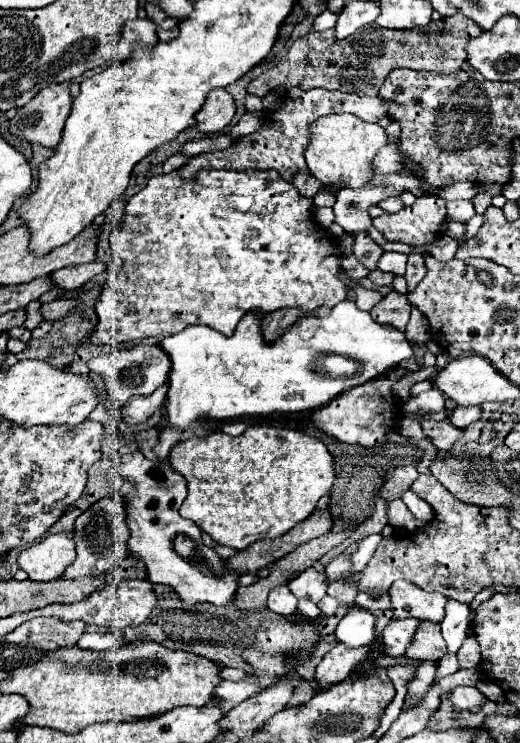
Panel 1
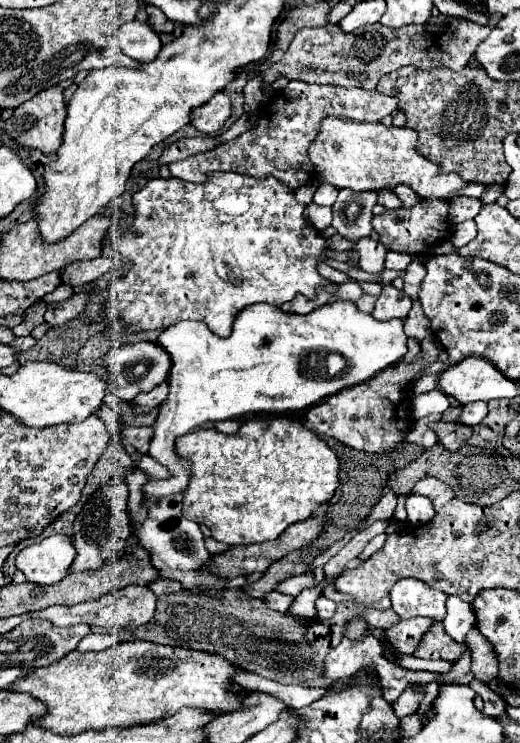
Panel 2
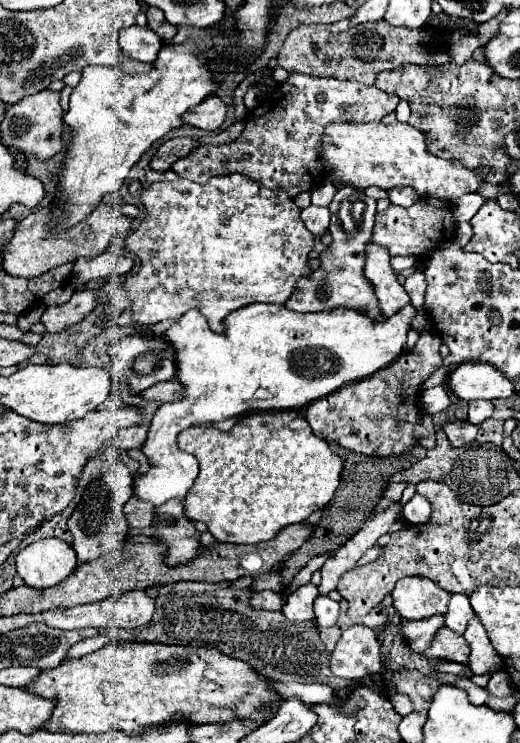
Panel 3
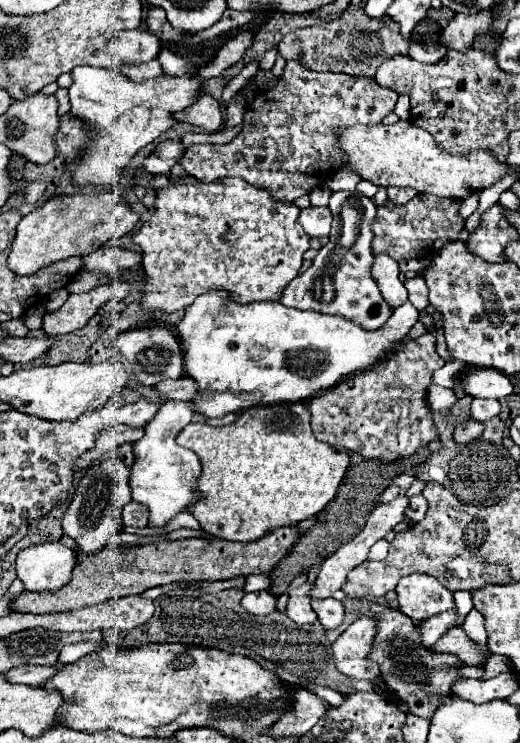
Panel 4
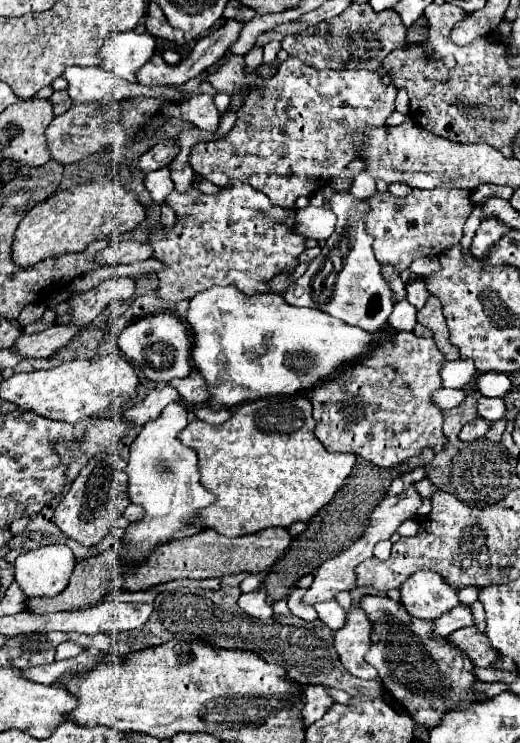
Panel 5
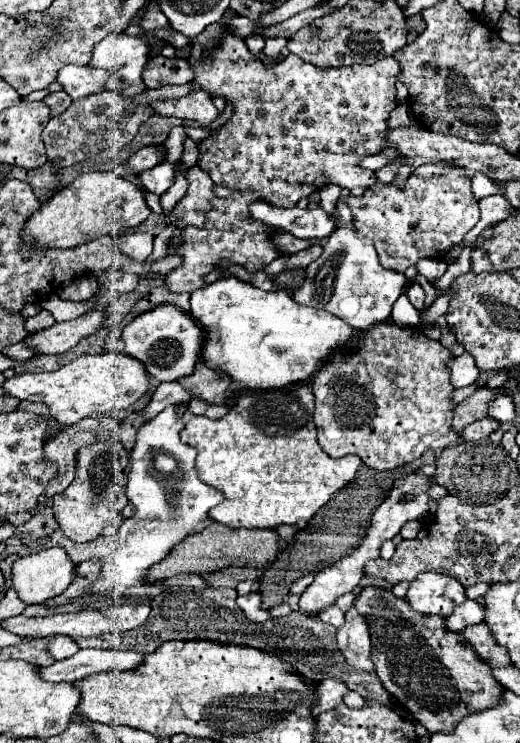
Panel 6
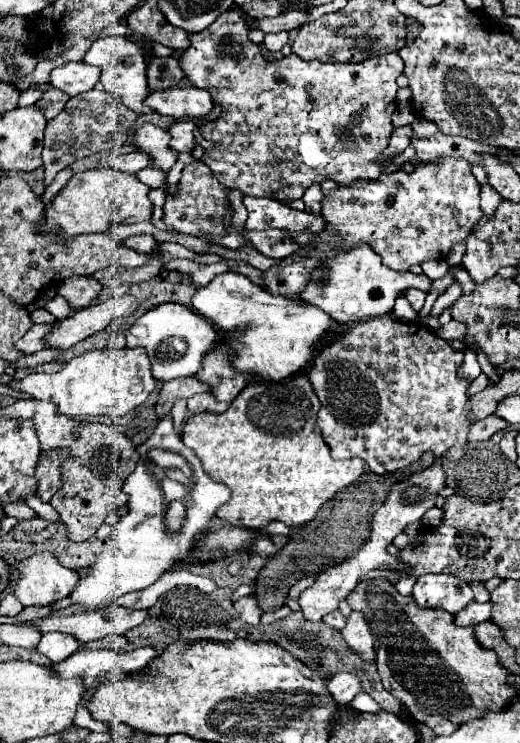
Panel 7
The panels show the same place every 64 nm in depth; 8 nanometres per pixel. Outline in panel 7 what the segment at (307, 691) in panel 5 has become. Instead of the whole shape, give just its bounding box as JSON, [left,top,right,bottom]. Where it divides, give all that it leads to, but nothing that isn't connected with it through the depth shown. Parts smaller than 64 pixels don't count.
[326,672,360,704]

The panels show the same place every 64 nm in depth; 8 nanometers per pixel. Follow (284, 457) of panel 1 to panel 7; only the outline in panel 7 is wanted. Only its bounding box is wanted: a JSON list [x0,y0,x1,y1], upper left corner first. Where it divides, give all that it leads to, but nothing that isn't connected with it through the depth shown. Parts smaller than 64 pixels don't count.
[182,376,366,530]

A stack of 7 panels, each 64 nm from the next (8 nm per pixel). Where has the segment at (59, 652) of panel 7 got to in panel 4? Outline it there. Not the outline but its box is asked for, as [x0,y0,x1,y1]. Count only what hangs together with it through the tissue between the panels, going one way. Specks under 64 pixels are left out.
[60,642,96,664]

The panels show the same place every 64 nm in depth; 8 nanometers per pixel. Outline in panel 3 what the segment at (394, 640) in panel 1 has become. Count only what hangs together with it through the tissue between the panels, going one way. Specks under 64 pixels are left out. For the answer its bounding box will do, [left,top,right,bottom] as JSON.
[400,616,444,652]

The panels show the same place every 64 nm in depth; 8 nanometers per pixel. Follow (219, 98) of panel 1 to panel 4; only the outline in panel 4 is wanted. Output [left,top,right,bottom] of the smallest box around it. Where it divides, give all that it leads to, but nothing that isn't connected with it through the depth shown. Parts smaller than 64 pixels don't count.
[176,94,222,132]

